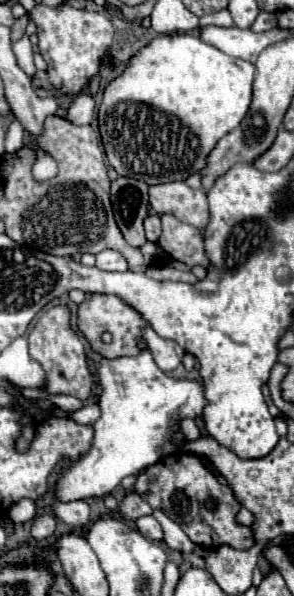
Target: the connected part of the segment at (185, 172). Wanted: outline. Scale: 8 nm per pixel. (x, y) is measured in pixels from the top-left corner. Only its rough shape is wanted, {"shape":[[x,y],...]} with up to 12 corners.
{"shape":[[157,36],[99,106],[119,176],[187,180],[251,104],[255,66]]}

